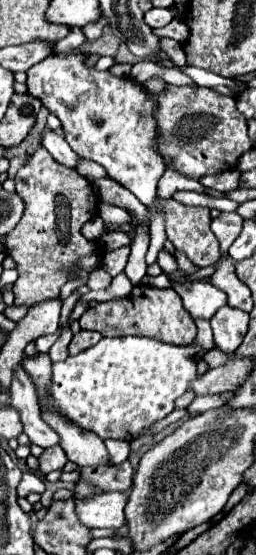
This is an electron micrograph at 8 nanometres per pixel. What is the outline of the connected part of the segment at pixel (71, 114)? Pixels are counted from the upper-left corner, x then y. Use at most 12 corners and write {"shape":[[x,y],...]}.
{"shape":[[50,55],[28,95],[82,159],[148,209],[124,269],[146,275],[152,205],[166,171],[156,105],[130,77]]}

